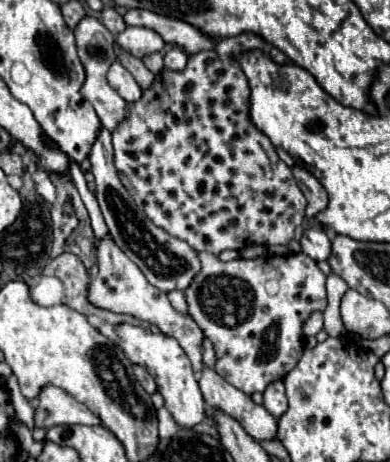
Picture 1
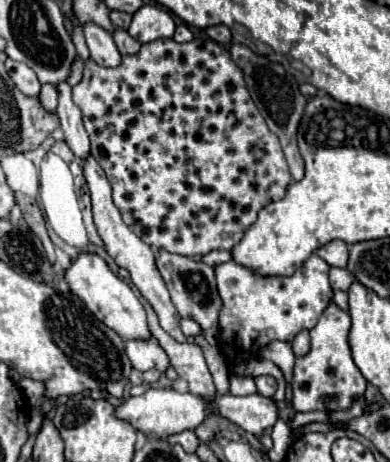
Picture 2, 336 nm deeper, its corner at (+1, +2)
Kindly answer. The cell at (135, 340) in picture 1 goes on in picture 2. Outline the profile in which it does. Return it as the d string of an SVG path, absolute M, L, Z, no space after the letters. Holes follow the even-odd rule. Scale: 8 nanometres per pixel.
M80 253L78 259L72 261L72 267L66 271L66 281L72 289L72 293L76 293L86 303L86 307L102 323L106 323L110 329L114 329L122 339L144 341L144 339L152 337L152 333L148 331L146 311L144 311L140 299L134 295L134 291L128 287L128 283L122 281L120 277L116 277L110 271L110 267L106 265L106 261L100 259L98 255Z

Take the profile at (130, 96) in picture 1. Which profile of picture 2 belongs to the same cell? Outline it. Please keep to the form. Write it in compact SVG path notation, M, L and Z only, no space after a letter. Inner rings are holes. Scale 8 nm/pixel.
M86 23L84 37L86 37L86 45L90 49L90 57L96 63L100 63L102 67L118 67L120 65L122 55L118 53L118 47L108 31L104 31L102 27L98 27L94 23Z

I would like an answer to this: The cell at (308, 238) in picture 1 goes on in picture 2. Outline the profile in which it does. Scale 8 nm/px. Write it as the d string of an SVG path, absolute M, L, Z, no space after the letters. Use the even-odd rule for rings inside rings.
M330 241L324 247L316 249L316 255L322 257L330 267L346 267L348 245L344 241Z

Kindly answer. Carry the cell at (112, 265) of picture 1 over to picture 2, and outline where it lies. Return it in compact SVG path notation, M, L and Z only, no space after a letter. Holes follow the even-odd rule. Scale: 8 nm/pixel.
M60 83L56 85L56 91L58 91L58 111L56 113L60 119L60 127L66 135L64 141L68 143L74 157L78 161L84 161L84 155L90 155L90 141L88 141L88 133L82 121L82 113L72 101L72 87L68 83Z

